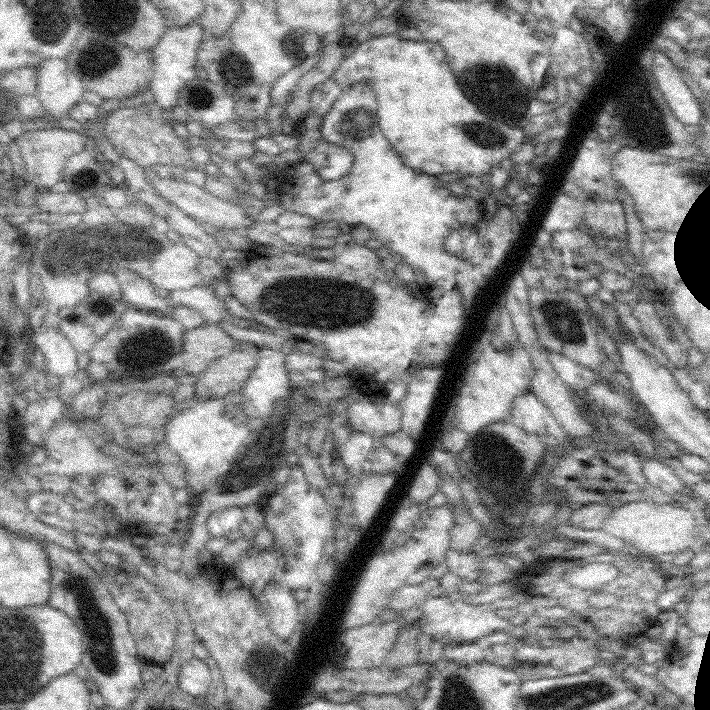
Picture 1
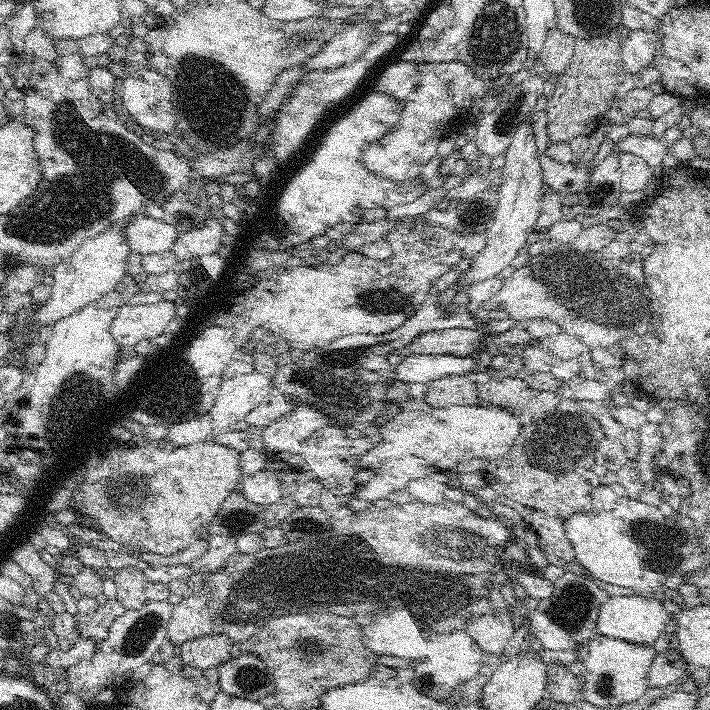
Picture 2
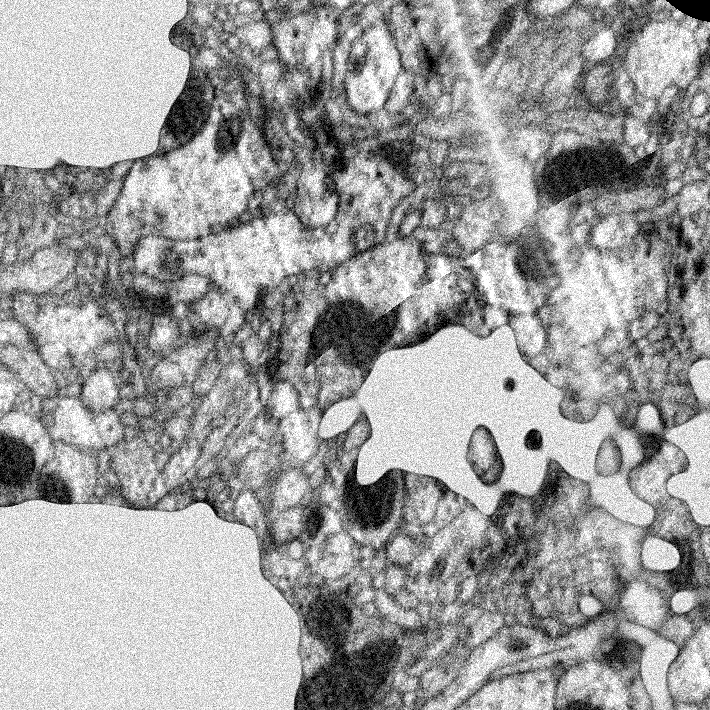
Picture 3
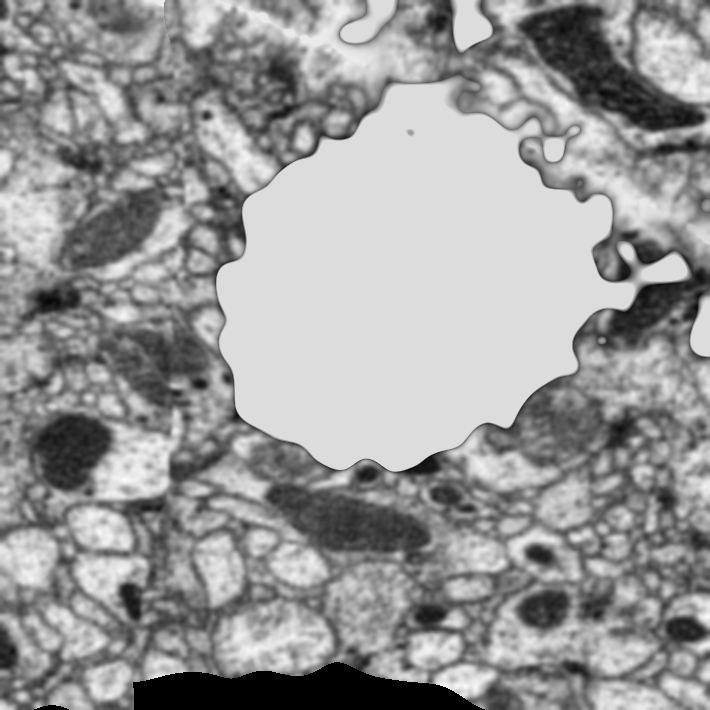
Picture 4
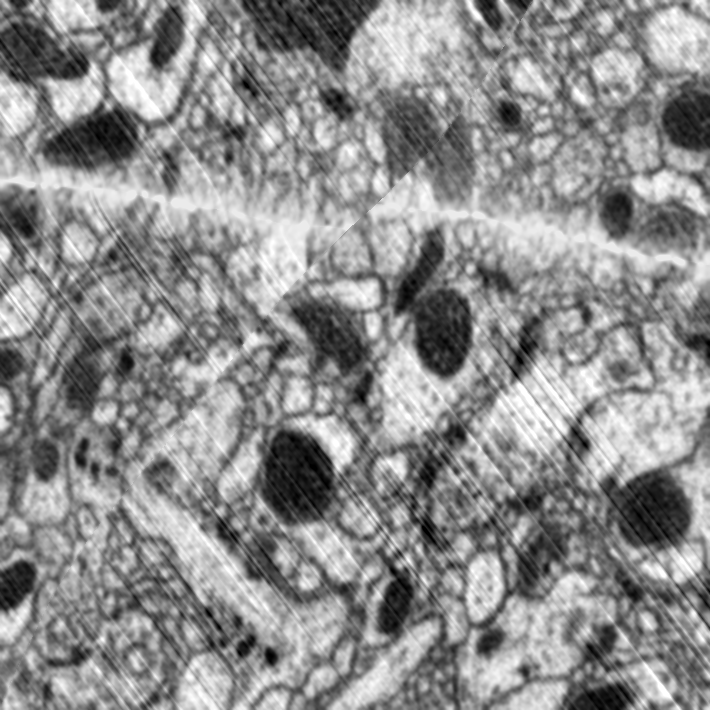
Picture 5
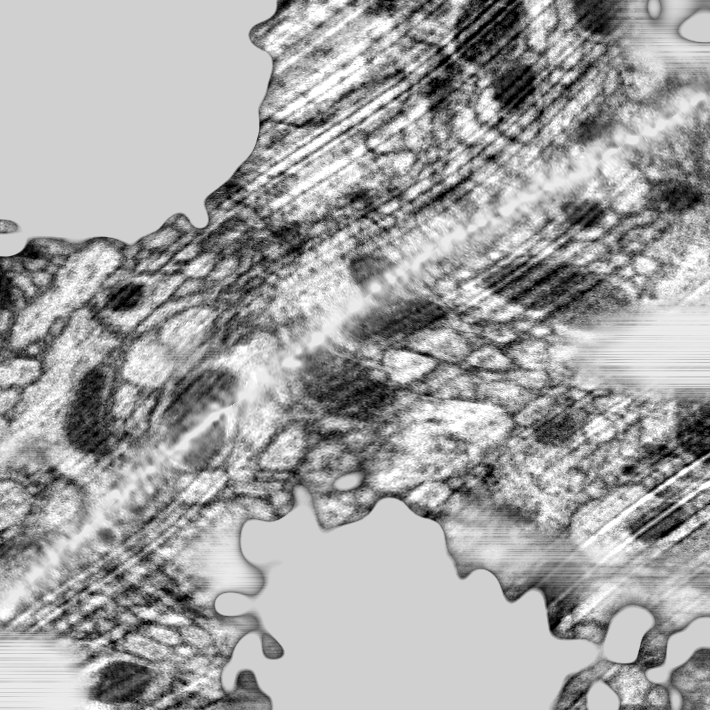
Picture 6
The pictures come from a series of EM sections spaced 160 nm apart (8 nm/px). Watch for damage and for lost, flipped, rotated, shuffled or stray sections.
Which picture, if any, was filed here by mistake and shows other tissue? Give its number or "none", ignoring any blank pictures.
none

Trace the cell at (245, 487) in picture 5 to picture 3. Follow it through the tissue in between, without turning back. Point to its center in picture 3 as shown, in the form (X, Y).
(612, 232)

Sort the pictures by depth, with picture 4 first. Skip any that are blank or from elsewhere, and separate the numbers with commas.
4, 2, 6, 5, 1, 3

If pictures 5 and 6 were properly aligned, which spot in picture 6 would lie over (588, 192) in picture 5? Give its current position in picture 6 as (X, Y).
(528, 117)

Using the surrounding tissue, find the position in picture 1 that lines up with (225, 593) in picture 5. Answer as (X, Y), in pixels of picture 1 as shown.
(532, 493)

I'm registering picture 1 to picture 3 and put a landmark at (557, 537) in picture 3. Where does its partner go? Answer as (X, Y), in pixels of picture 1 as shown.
(177, 578)

